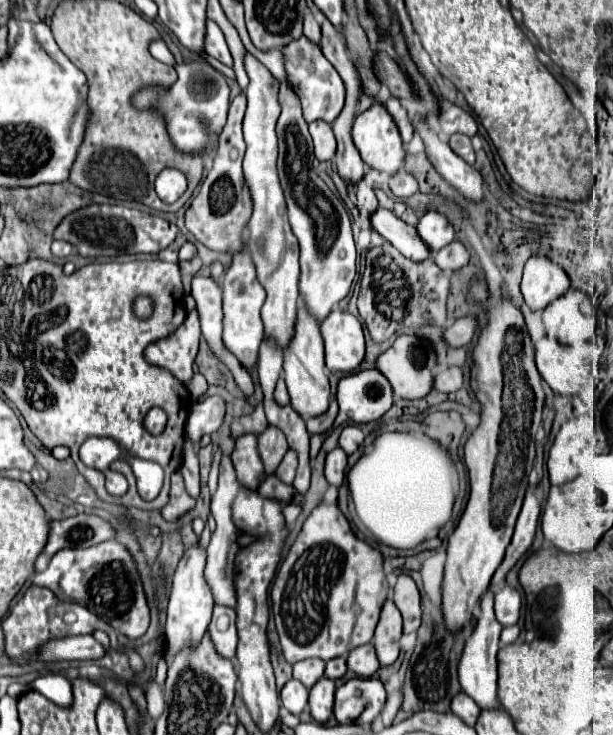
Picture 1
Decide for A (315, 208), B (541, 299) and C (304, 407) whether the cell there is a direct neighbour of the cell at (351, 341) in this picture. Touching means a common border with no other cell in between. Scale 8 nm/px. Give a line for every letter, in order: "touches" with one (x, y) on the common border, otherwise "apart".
A: touches (327, 316)
B: apart
C: touches (323, 349)

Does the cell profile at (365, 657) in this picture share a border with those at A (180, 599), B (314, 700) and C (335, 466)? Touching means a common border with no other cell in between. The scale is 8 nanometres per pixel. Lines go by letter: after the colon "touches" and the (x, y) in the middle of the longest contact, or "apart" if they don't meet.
A: apart
B: apart
C: apart

